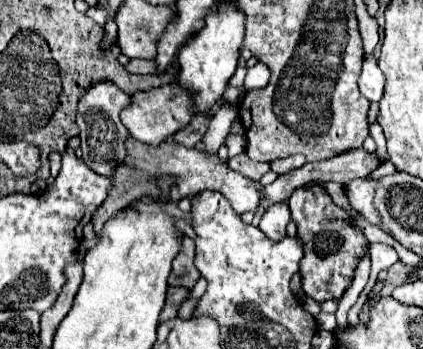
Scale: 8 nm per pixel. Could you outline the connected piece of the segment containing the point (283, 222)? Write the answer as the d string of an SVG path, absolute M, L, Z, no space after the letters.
M274 203L266 209L262 221L260 221L260 229L272 237L274 241L280 241L286 237L286 225L290 223L290 209L286 203Z

